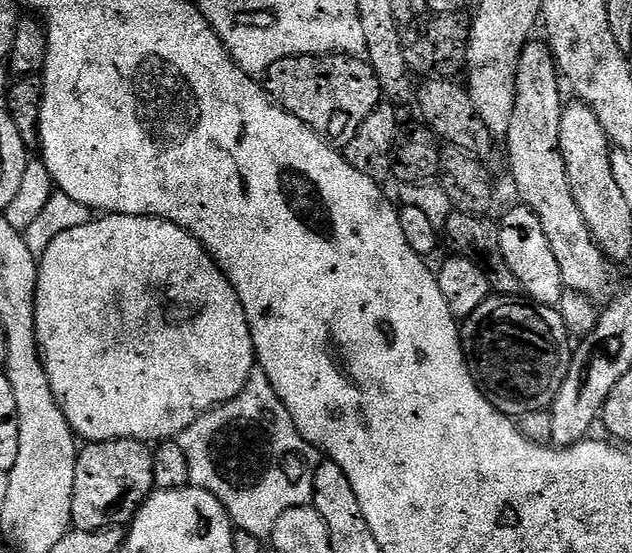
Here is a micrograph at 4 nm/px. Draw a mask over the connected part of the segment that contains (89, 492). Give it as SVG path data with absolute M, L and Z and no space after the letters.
M111 438L109 442L91 442L81 447L76 464L76 480L74 481L74 499L72 512L75 519L102 518L121 506L137 508L150 497L155 489L154 456L151 447L145 441L136 438Z

